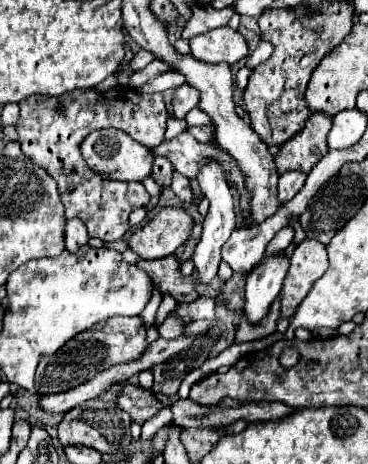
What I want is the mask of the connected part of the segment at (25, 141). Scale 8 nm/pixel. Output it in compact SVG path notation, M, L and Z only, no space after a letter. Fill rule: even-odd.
M116 86L108 92L74 90L70 94L64 94L62 98L34 98L34 106L30 106L30 98L24 98L20 106L22 112L16 122L16 132L22 152L56 180L60 200L66 208L66 218L80 218L86 224L88 234L92 238L102 238L106 242L122 238L130 228L128 214L144 206L150 200L150 196L144 190L142 182L116 182L92 172L88 164L82 160L78 146L92 130L98 128L120 128L150 149L162 144L168 122L168 110L164 106L162 94L142 94L128 86ZM58 100L64 106L64 112L60 114L56 112ZM44 108L50 108L56 114L56 118L50 124L46 124L46 144L44 126L38 120Z

